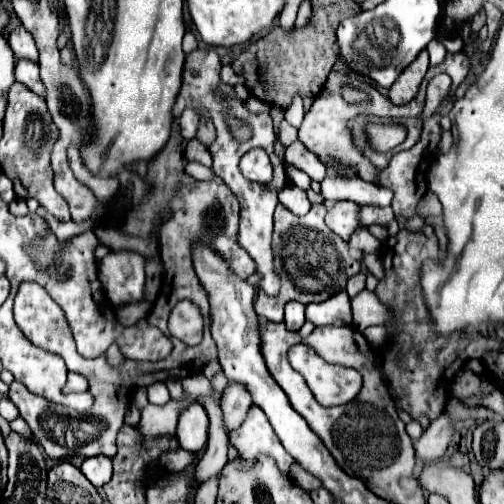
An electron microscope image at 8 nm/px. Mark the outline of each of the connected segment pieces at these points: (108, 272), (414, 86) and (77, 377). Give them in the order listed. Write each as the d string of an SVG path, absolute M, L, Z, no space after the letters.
M110 251L98 265L98 277L111 305L136 303L144 293L144 257L136 251Z
M424 49L420 57L416 57L416 61L404 73L400 73L400 77L396 79L396 85L390 87L390 93L388 93L390 101L394 101L394 105L410 103L416 97L426 71L428 71L428 51Z
M74 372L68 373L66 391L87 391L87 390L88 382L82 375Z

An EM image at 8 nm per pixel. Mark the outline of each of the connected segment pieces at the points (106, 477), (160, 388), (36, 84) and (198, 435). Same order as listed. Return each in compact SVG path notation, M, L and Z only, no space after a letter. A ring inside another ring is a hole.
M98 455L98 457L88 457L84 459L82 463L82 473L84 477L94 485L94 487L102 487L104 483L110 481L112 477L112 461L104 455Z
M154 383L148 387L148 401L152 405L166 405L170 401L170 395L168 395L168 389L164 383Z
M18 59L16 61L16 81L24 83L36 95L44 95L44 85L40 81L38 65L34 61L26 61L26 59Z
M192 403L184 409L178 417L178 429L176 439L180 441L180 447L192 453L198 453L206 447L208 441L208 415L202 405Z

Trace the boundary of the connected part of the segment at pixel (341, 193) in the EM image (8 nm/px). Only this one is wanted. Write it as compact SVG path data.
M328 175L322 181L320 193L326 201L348 199L348 201L356 201L360 205L374 205L374 207L390 205L392 195L394 195L392 189L388 189L388 187L366 183L356 177L338 177L338 175Z

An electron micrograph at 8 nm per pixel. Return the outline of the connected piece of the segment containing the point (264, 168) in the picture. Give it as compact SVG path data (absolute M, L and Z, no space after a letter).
M250 149L242 157L242 175L250 179L270 179L272 177L272 165L266 161L264 149Z

